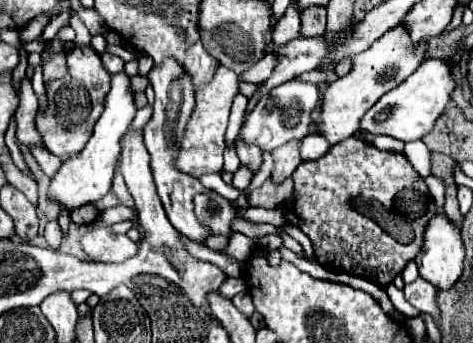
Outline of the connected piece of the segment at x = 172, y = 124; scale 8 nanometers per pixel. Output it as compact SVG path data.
M165 58L163 64L151 68L147 78L149 78L153 92L155 92L155 112L153 112L153 118L145 124L143 134L145 134L145 146L147 146L149 156L151 156L151 174L155 178L157 194L159 194L163 208L167 212L167 218L175 226L175 230L179 234L183 234L185 238L189 238L191 242L203 244L211 236L211 230L195 218L193 196L195 194L209 194L211 190L205 188L197 178L193 178L189 174L181 174L175 168L175 162L171 160L177 154L177 148L179 148L177 142L185 132L183 126L187 126L187 122L191 118L193 104L195 104L195 98L193 98L195 88L193 88L191 76L187 74L187 70L183 70L183 66L179 66L179 62L175 62L173 58Z

